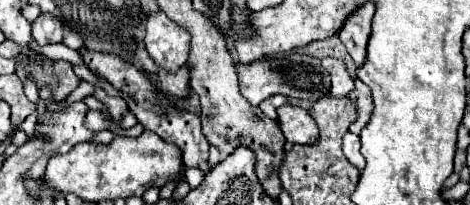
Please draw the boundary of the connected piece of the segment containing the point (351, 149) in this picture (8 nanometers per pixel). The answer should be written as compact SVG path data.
M350 131L344 135L344 155L350 159L352 165L356 165L358 169L364 169L366 159L360 153L360 137Z

